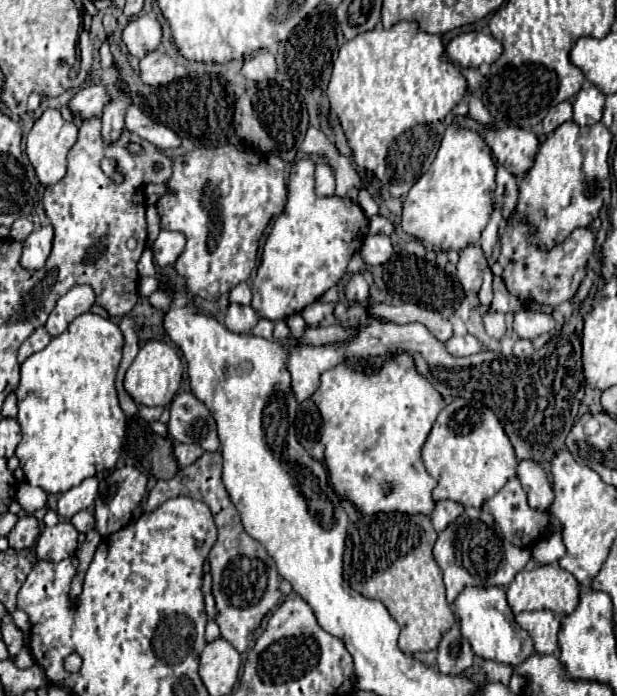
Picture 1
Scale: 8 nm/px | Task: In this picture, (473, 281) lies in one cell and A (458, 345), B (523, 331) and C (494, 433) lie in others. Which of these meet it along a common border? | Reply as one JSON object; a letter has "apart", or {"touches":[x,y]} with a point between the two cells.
{"A":"apart","B":"apart","C":"apart"}

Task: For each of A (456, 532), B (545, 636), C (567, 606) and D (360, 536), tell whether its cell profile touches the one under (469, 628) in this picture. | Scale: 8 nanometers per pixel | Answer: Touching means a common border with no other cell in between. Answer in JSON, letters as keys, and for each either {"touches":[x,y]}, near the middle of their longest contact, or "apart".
{"A":{"touches":[476,585]},"B":{"touches":[526,631]},"C":{"touches":[508,604]},"D":{"touches":[454,614]}}

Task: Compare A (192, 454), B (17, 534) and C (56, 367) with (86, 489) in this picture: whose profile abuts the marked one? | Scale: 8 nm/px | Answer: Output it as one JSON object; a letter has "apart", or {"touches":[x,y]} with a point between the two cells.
{"A":"apart","B":"apart","C":{"touches":[79,483]}}

